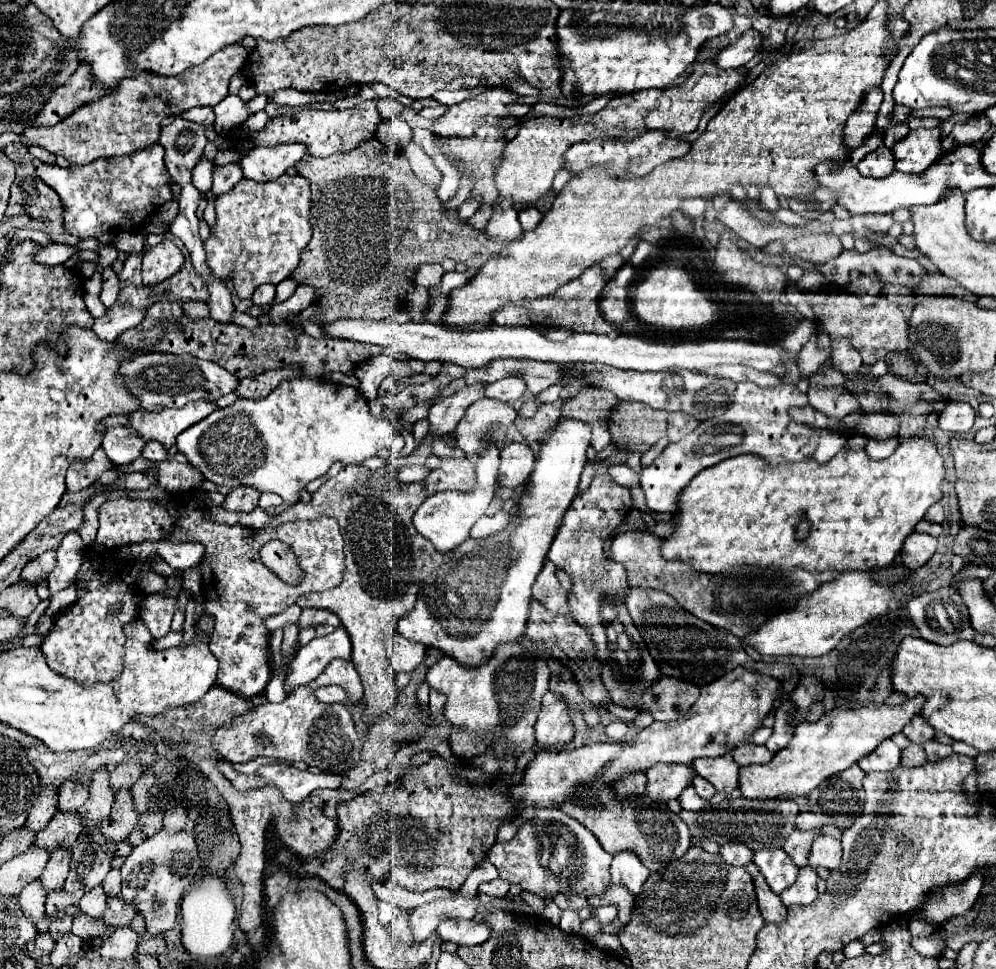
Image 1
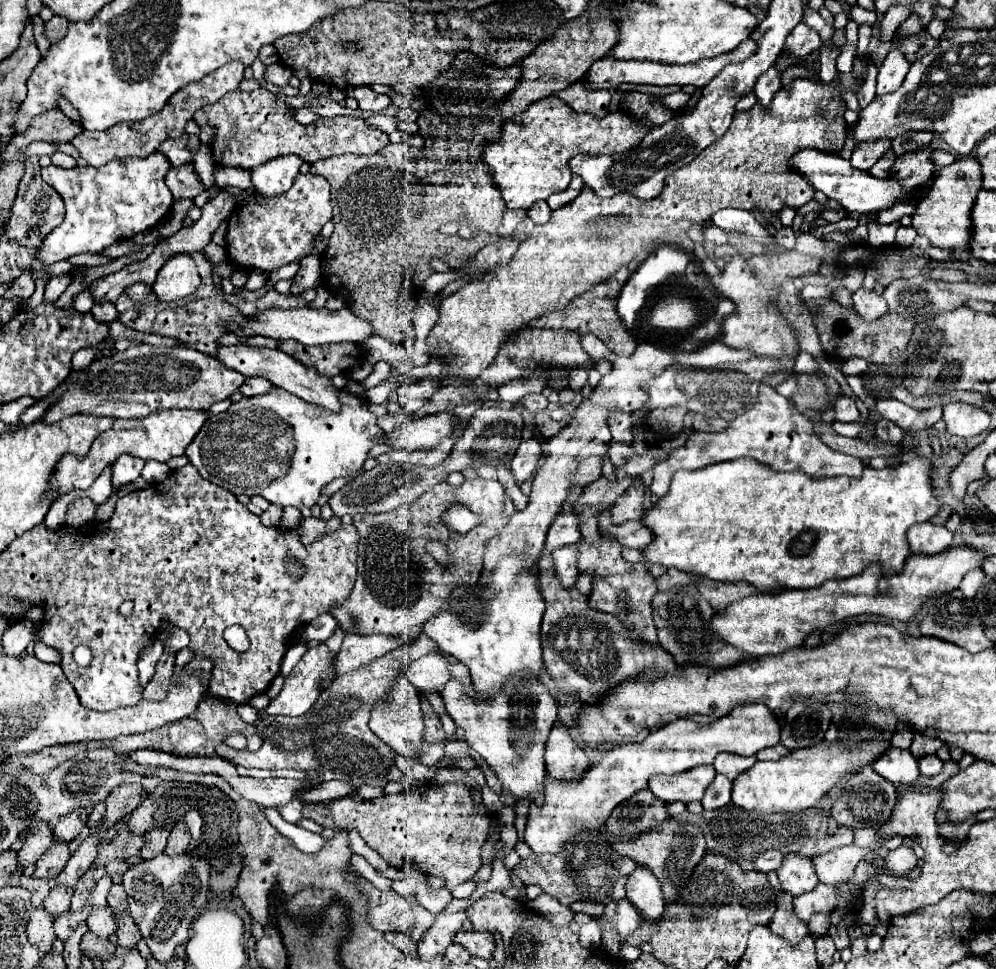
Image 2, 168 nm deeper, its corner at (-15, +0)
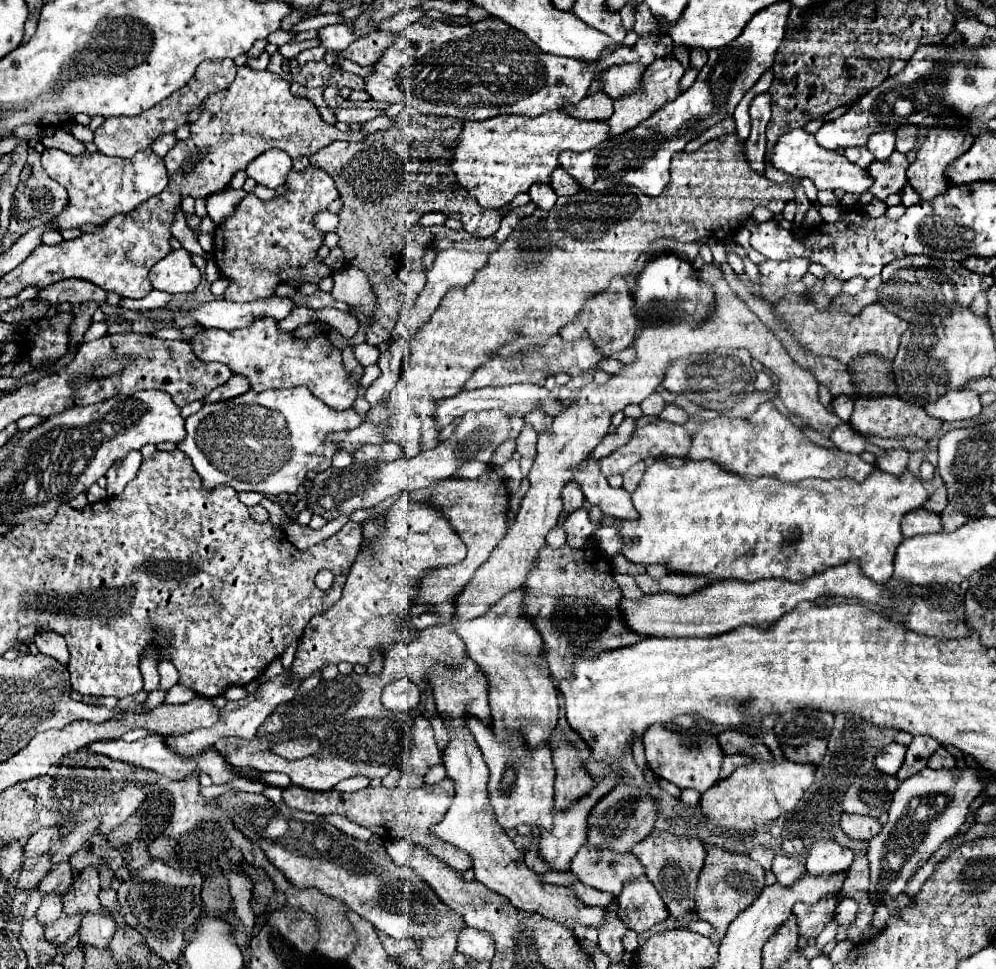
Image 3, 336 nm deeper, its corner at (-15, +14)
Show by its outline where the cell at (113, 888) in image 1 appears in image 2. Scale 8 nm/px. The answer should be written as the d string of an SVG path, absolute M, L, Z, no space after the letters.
M114 884L114 886L110 888L108 904L110 904L110 908L112 908L116 914L120 914L120 912L124 912L124 910L128 908L128 896L124 896L122 884Z

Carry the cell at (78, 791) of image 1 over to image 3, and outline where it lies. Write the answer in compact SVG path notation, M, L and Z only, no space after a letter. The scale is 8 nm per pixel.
M40 828L24 844L24 856L40 856L40 854L48 852L48 848L52 846L52 840L58 840L58 836L60 836L58 828L54 828L54 830L52 828Z

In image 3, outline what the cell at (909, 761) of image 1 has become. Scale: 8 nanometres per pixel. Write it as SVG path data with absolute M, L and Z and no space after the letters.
M938 748L936 754L928 760L928 768L932 768L932 770L940 770L940 768L950 770L954 766L956 766L956 760L954 760L954 756L946 748Z

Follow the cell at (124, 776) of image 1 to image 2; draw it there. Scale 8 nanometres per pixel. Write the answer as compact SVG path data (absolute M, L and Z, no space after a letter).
M120 784L106 798L104 820L108 826L130 814L142 800L142 784Z

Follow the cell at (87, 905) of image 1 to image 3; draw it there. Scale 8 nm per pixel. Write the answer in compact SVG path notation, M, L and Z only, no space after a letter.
M98 910L94 914L86 914L82 918L82 926L80 926L80 944L78 948L84 950L86 946L94 946L94 948L108 948L112 936L116 932L116 922L110 916L110 912L106 910Z

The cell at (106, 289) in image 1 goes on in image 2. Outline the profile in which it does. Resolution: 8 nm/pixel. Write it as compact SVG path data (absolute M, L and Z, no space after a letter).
M100 302L98 306L92 306L92 314L100 322L114 322L118 318L116 304L112 304L112 302Z

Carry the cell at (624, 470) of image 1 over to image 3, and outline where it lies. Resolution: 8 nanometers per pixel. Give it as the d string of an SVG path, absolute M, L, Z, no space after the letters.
M568 482L568 484L564 486L564 490L560 492L560 498L562 498L562 502L564 502L564 512L566 512L566 514L574 512L574 510L580 508L582 502L584 502L582 490L580 490L574 482Z

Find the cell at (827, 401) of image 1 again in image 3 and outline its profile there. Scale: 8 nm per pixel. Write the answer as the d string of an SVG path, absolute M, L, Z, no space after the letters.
M840 394L832 400L832 412L842 420L842 422L848 422L848 418L852 416L852 408L854 408L854 398L852 396L846 396L846 394Z

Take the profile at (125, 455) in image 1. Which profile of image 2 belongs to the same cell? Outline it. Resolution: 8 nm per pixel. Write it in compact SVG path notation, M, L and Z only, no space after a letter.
M120 456L120 460L114 462L112 484L122 486L122 484L128 484L128 482L134 482L140 476L142 466L144 466L144 460L136 458L136 456Z

